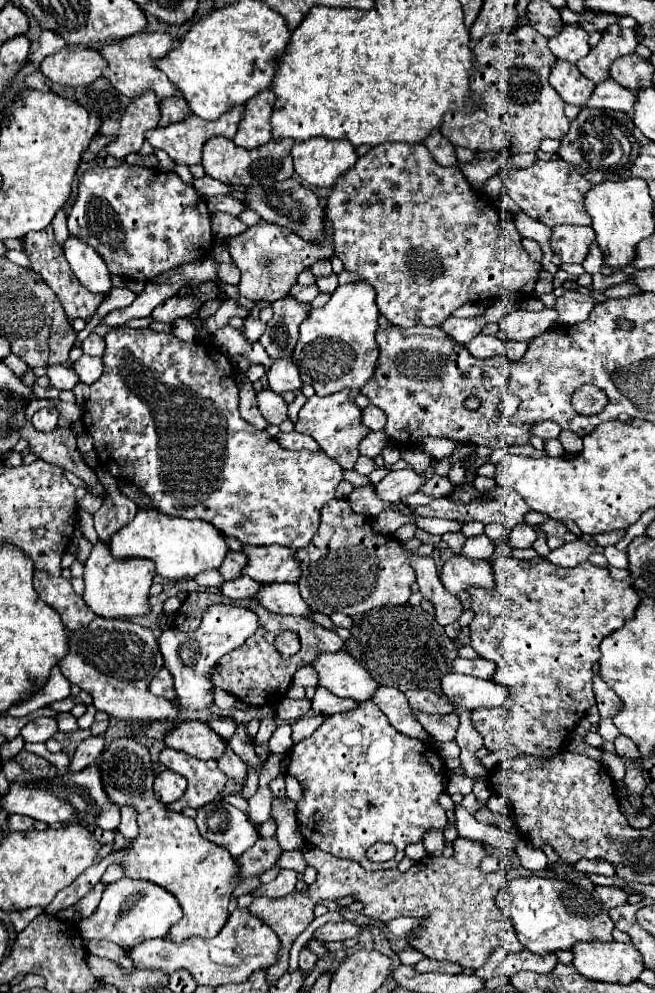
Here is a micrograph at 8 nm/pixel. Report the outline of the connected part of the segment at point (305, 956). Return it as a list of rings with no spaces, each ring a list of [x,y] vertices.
[[[303,947],[301,955],[299,955],[299,969],[301,969],[303,973],[309,973],[309,971],[313,971],[315,963],[317,963],[317,957],[315,957],[311,951],[307,951],[307,949]]]

